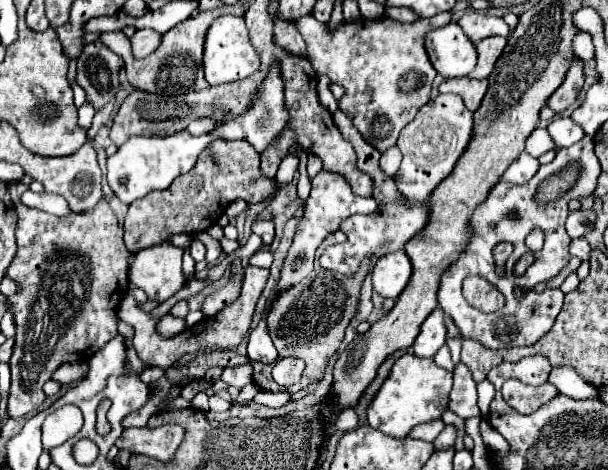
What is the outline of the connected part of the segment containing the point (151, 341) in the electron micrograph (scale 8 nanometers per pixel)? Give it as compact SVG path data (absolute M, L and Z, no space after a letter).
M248 266L244 270L242 292L236 298L236 302L232 302L232 306L226 306L220 314L204 318L204 322L198 322L196 326L192 326L192 328L188 328L188 330L172 336L172 338L162 338L158 334L158 322L160 322L160 318L154 318L150 312L142 310L134 296L126 296L122 300L118 316L120 316L122 322L126 322L128 326L134 328L134 332L136 332L134 334L134 348L136 348L140 360L144 364L150 364L150 366L168 368L168 366L174 366L180 360L180 356L184 356L184 354L196 354L196 352L212 350L212 348L220 348L220 350L232 350L232 348L236 348L242 342L242 338L246 336L246 332L250 330L254 306L256 306L256 300L260 298L260 292L264 290L268 274L270 274L270 270L266 270L266 268Z

